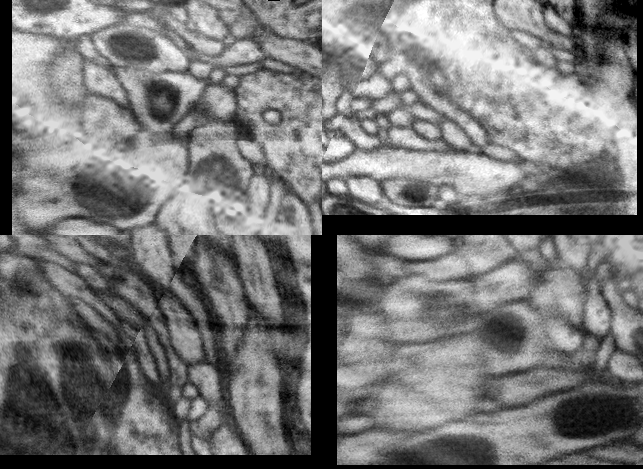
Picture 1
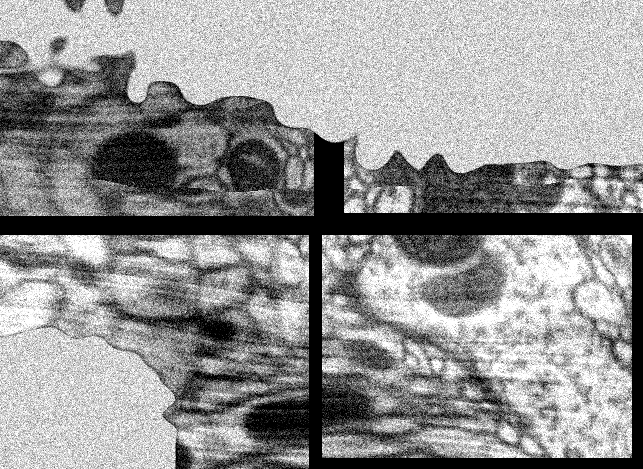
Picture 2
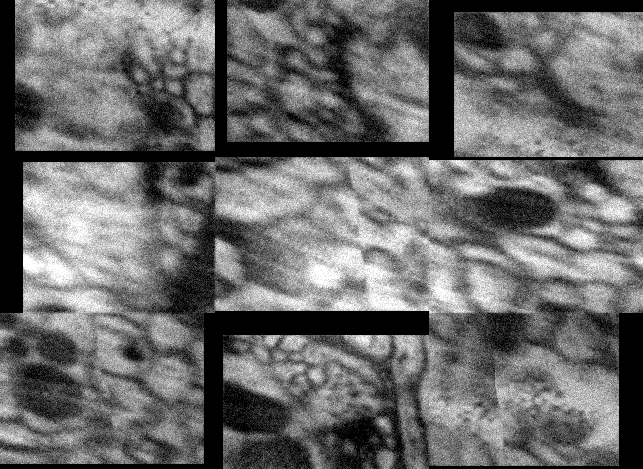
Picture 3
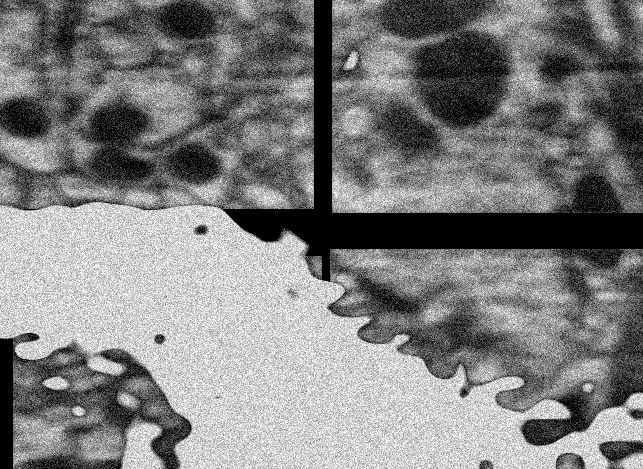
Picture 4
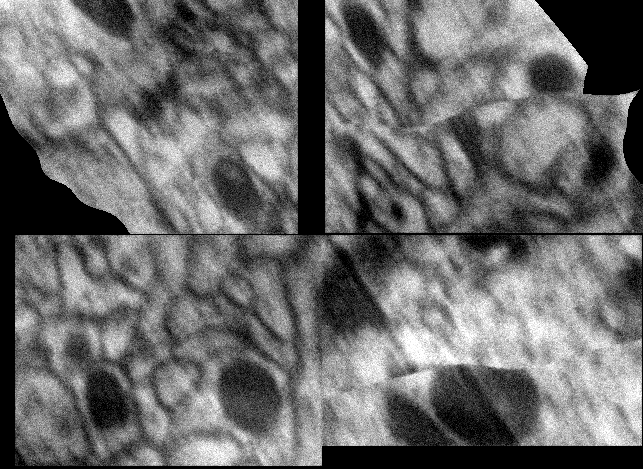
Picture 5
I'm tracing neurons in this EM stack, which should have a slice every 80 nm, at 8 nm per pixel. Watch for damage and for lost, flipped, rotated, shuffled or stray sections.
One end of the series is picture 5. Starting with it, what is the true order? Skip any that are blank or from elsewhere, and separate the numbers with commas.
5, 4, 3, 2, 1

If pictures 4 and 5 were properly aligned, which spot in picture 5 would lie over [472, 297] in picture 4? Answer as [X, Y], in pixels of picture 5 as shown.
[608, 297]

